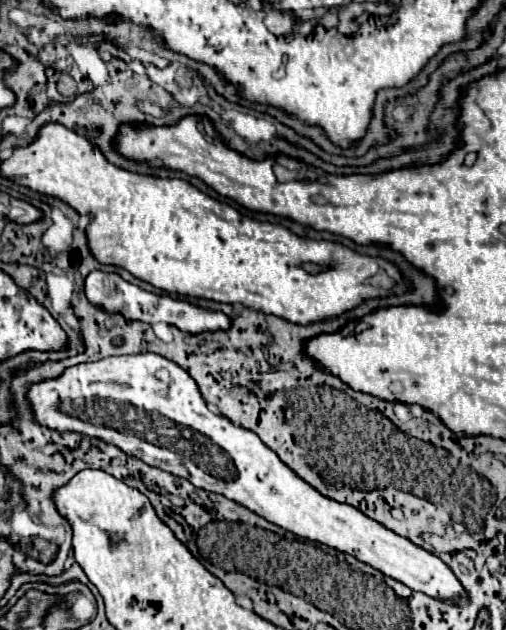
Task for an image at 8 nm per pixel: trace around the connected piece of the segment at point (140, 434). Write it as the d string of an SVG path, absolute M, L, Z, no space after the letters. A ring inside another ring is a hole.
M139 353L139 355L123 355L123 357L105 357L95 363L83 363L67 369L59 379L43 381L31 385L29 399L33 403L37 423L57 429L57 431L77 431L83 435L99 437L105 443L117 445L127 455L133 455L153 467L159 467L167 473L183 477L191 481L195 487L219 493L229 497L231 501L251 509L253 513L265 517L267 521L317 543L323 543L341 553L353 555L359 561L371 565L387 577L393 577L407 585L413 591L421 591L433 599L445 601L449 605L467 605L469 597L461 581L453 575L453 571L433 553L421 549L411 543L407 537L401 537L381 523L373 521L359 509L323 497L317 489L305 483L299 475L295 475L275 451L271 451L259 435L253 431L233 425L227 417L209 411L207 401L203 399L195 379L181 369L177 363L155 355L155 353Z

